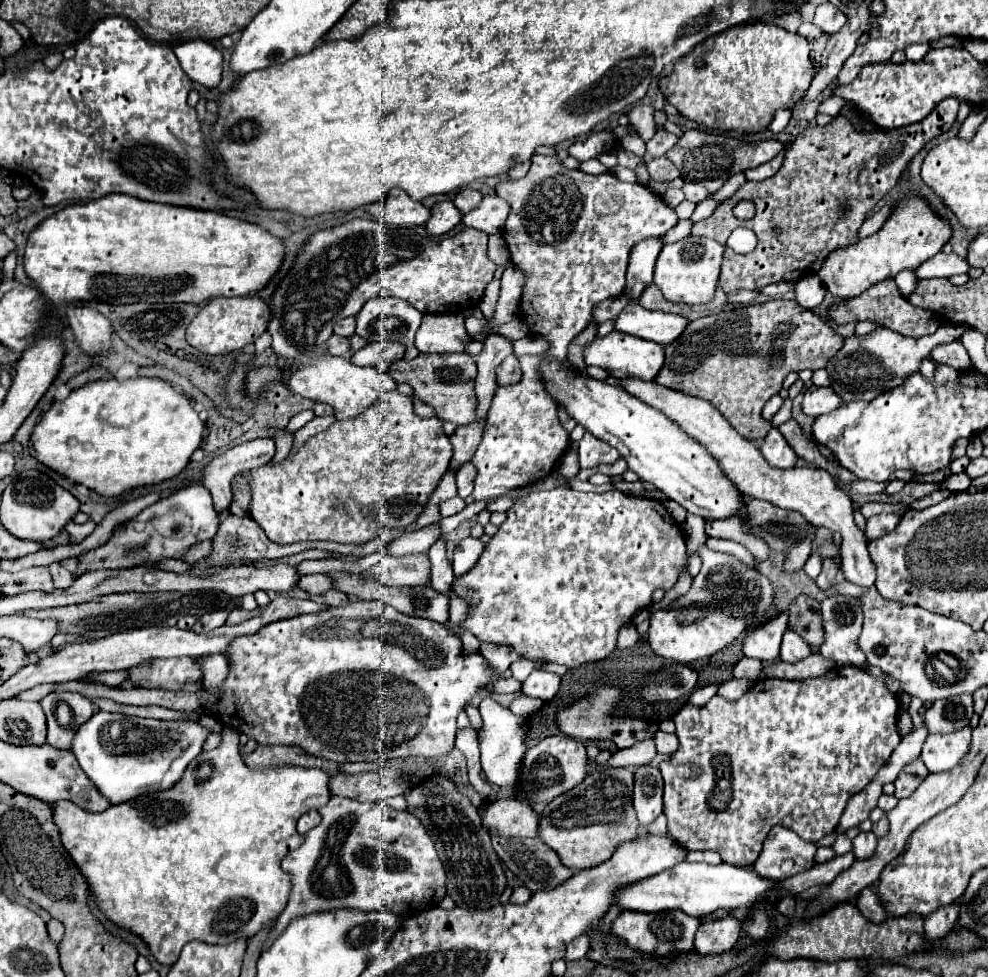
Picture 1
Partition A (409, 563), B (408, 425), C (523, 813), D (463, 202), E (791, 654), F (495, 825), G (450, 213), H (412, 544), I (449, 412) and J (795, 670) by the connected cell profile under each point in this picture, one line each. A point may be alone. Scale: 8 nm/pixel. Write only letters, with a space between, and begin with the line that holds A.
A
B
C F
D
E
G
H
I
J

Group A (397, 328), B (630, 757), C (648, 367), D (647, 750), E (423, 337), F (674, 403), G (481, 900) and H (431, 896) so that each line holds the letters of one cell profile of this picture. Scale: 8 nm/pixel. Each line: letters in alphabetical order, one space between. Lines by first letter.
A
B D
C
E
F
G
H

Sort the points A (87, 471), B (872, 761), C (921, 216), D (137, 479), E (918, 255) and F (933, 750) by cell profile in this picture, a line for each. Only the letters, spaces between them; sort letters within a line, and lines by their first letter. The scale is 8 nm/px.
A D
B
C E
F

